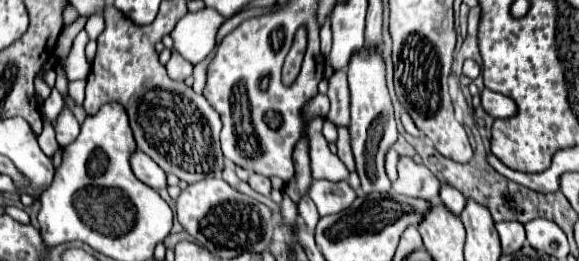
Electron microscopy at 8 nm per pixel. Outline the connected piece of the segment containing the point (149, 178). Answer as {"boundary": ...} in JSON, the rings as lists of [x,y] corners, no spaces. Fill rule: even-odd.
{"boundary":[[[137,151],[131,157],[131,167],[133,167],[133,173],[145,185],[149,185],[153,189],[167,189],[167,175],[165,175],[165,171],[149,155]]]}

